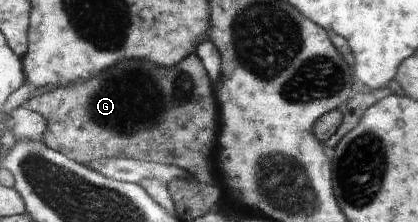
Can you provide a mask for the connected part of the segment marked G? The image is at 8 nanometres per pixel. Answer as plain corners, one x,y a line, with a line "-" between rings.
189,54
189,58
179,64
173,68
157,68
151,62
123,60
117,66
95,74
91,80
60,85
54,90
34,96
25,105
48,119
43,143
75,162
84,164
93,158
115,157
175,164
193,174
203,184
215,184
213,158
217,152
217,100
208,72
204,64
201,66
196,54

